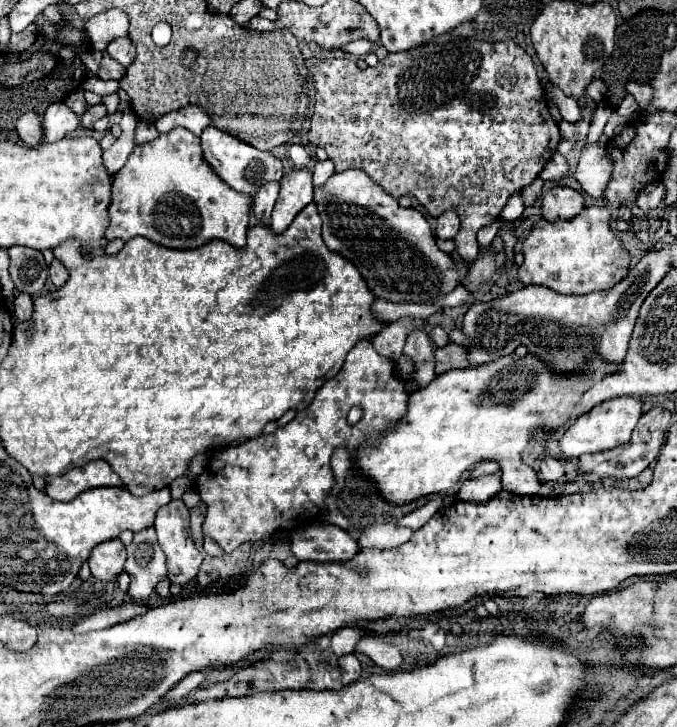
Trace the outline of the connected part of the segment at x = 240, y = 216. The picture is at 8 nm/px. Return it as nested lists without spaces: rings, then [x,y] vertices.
[[[176,127],[170,133],[162,133],[158,139],[134,147],[134,153],[126,161],[126,165],[112,175],[112,205],[110,205],[110,227],[108,241],[122,239],[128,241],[136,235],[150,239],[162,247],[170,249],[194,249],[202,247],[212,239],[222,239],[232,243],[234,247],[246,245],[246,231],[250,219],[252,197],[242,195],[222,183],[214,169],[208,167],[202,157],[200,139],[192,135],[188,129]]]

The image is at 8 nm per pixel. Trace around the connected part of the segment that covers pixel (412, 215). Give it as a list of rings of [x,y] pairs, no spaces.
[[[348,169],[342,173],[334,173],[324,187],[314,189],[314,201],[318,203],[318,213],[322,217],[322,237],[330,251],[348,259],[368,283],[368,289],[386,301],[392,303],[430,303],[438,297],[448,295],[460,285],[458,267],[452,257],[438,249],[436,239],[432,235],[430,223],[426,217],[414,207],[400,207],[396,199],[382,191],[382,187],[374,185],[364,171]]]

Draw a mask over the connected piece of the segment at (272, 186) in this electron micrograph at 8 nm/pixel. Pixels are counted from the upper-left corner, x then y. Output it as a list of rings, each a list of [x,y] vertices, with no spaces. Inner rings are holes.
[[[268,183],[266,187],[260,187],[258,193],[254,195],[254,215],[260,223],[266,223],[270,225],[270,213],[272,213],[272,207],[276,203],[276,197],[278,197],[278,183]]]

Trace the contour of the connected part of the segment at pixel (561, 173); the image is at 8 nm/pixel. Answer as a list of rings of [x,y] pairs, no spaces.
[[[556,153],[548,163],[546,163],[546,167],[542,169],[542,173],[540,173],[540,177],[544,179],[544,181],[558,181],[558,179],[562,179],[562,177],[566,177],[568,175],[568,167],[566,167],[566,159],[560,155],[560,153]]]

